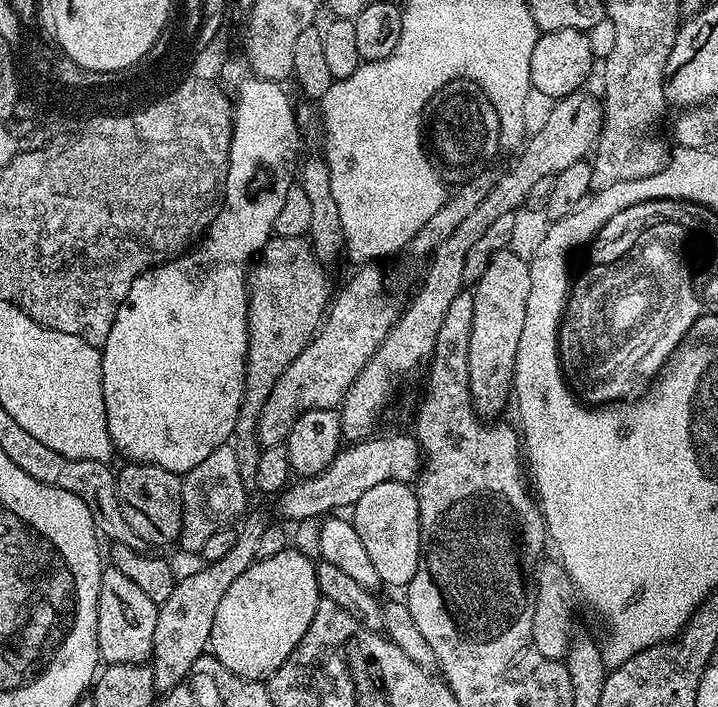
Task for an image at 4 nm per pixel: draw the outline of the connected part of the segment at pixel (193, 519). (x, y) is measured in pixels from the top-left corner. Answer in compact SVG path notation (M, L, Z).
M231 443L221 444L213 452L206 454L206 458L202 458L202 462L194 466L194 470L183 473L182 479L182 530L178 544L188 552L199 554L212 535L235 525L245 515L244 503L250 492L242 482L236 449Z

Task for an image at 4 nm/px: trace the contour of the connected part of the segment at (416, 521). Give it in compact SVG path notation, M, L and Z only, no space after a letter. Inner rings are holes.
M382 482L358 498L351 521L358 530L358 538L362 538L362 546L366 546L366 554L370 554L370 562L374 562L374 570L378 570L381 585L393 584L400 589L407 586L420 565L420 514L415 491L402 482Z

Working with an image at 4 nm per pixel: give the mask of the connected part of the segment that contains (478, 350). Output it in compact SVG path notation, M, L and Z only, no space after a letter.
M513 250L494 253L482 278L474 284L474 326L470 330L470 394L476 415L496 418L504 407L509 407L513 395L512 375L516 369L518 342L522 338L522 326L526 322L526 302L530 298L530 264Z

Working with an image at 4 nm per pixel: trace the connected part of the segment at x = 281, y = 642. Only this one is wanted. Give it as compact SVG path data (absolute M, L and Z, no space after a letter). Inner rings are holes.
M295 546L282 549L274 558L257 560L230 585L230 590L218 602L218 611L214 614L210 652L216 655L216 660L221 669L233 672L243 680L258 680L267 682L282 662L302 642L302 634L306 634L306 626L310 626L310 618L314 618L314 610L321 602L316 577L316 564L304 552L299 552Z

